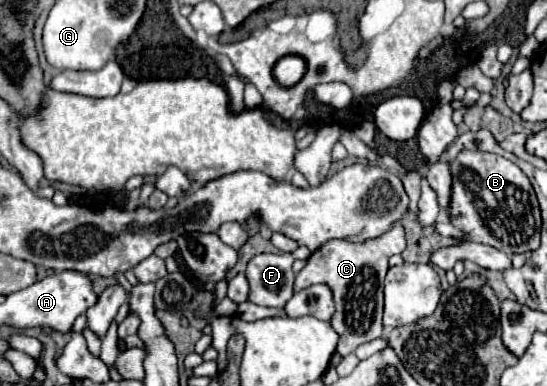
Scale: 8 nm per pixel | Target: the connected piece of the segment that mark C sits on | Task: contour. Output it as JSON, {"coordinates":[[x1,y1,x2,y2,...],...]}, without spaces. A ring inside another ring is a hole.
{"coordinates":[[394,224,386,234,374,238,370,242,354,244,354,242,326,242,326,246,318,248,310,258,308,264,296,274,294,290,302,290,304,286,312,284,328,284,334,290,336,314,330,320,334,330,340,336,338,352,342,356,354,352,360,344,370,342,382,336,382,286,384,276,388,272,388,258,392,254,400,254,404,250,404,226]]}

